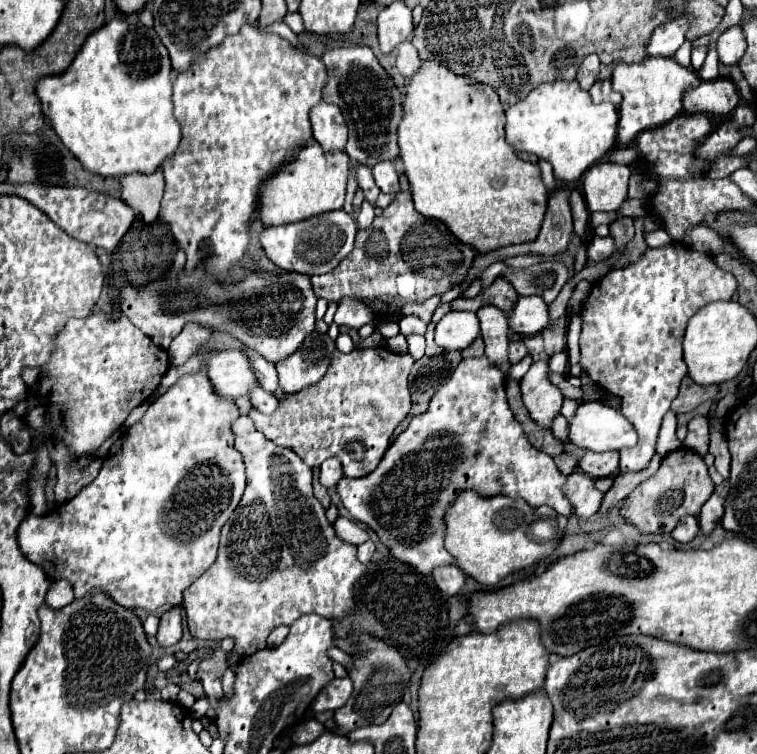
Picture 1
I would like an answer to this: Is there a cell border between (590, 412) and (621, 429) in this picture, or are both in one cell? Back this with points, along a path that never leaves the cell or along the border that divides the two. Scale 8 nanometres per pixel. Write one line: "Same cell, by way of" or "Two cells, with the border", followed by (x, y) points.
Same cell, by way of (605, 426)

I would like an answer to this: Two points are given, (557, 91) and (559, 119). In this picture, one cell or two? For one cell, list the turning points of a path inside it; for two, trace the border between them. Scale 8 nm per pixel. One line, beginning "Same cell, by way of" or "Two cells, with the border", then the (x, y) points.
Same cell, by way of (559, 105)

